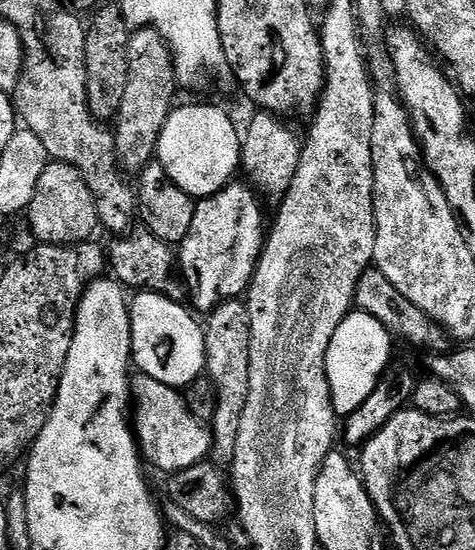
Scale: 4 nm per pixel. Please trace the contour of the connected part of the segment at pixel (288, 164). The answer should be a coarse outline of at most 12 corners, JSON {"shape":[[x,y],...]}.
{"shape":[[274,113],[241,135],[241,171],[264,200],[282,200],[301,135]]}

